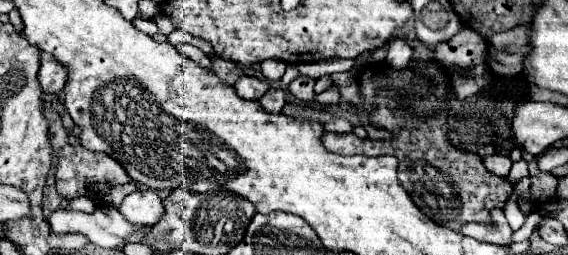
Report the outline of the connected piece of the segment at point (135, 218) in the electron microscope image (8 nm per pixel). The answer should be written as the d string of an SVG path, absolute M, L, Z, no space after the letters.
M144 189L140 193L126 195L120 205L120 213L134 225L152 227L164 215L164 205L162 199L156 195L156 191Z

